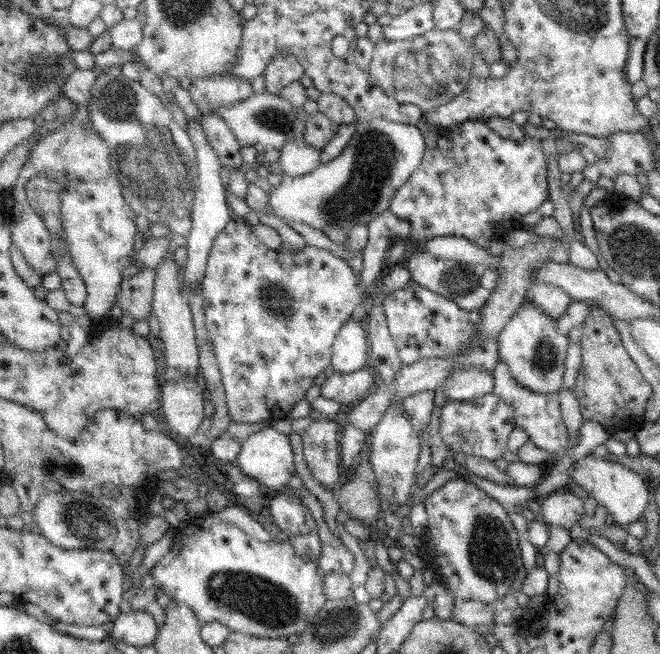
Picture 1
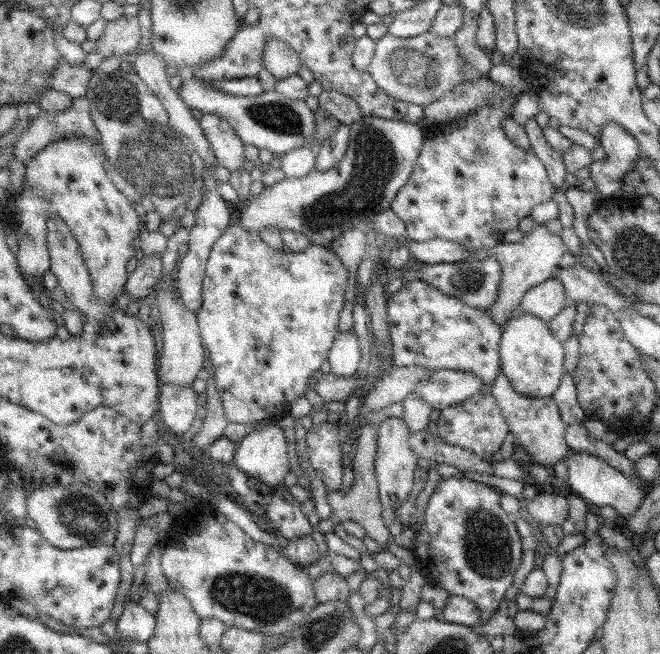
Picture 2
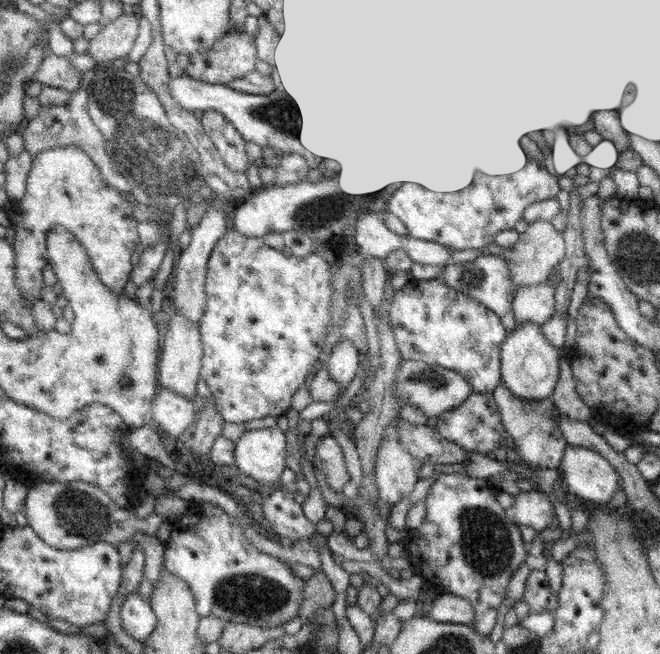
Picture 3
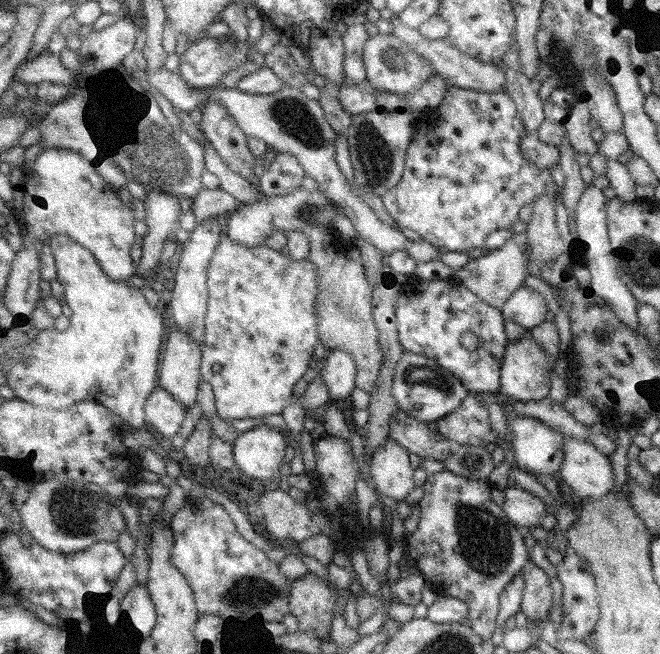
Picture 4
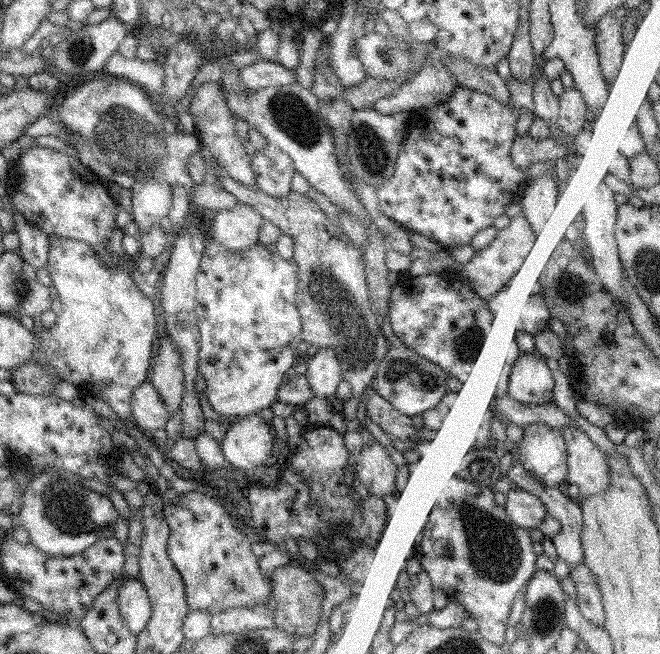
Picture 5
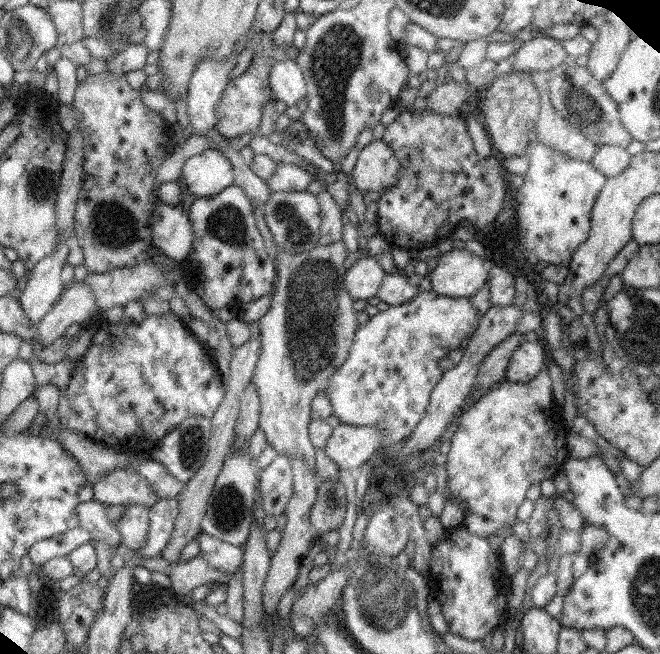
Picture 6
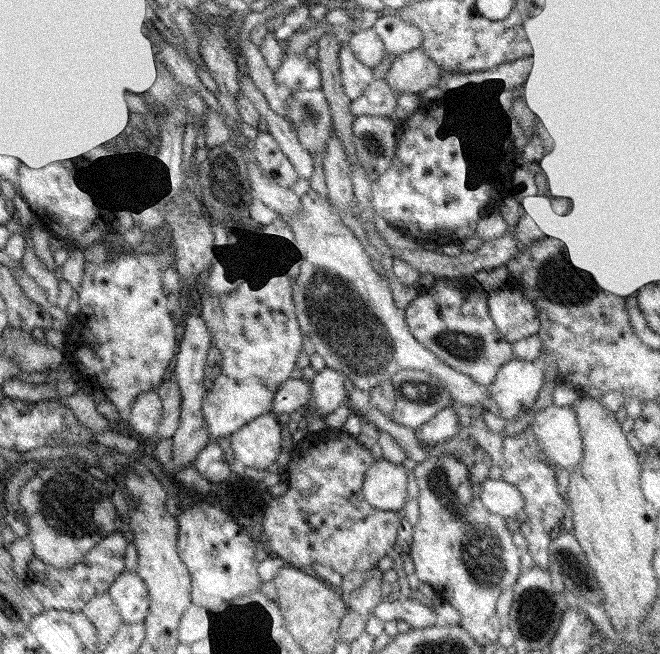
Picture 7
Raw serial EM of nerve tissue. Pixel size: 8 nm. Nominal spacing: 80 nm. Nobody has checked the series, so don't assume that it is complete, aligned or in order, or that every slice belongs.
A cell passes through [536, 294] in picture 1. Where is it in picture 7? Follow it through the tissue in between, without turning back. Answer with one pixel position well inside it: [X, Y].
[515, 319]

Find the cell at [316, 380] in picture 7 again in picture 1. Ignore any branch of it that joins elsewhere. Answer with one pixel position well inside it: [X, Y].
[349, 349]

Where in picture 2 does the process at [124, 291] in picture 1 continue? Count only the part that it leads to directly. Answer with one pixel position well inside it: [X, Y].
[140, 284]

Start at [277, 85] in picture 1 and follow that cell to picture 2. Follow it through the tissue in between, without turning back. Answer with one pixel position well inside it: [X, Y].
[281, 61]

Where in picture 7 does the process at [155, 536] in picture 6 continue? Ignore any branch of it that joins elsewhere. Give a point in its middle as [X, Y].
[355, 78]

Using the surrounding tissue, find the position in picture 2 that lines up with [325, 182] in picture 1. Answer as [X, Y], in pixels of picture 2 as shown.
[326, 182]

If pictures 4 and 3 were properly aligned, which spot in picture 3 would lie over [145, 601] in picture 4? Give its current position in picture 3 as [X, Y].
[145, 601]

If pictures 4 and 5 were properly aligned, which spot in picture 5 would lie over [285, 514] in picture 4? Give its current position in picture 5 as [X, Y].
[274, 508]

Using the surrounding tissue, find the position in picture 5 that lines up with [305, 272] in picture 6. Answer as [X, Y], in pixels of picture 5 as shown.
[371, 350]

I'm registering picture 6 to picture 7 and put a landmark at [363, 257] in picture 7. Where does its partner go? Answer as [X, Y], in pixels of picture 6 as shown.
[262, 364]

